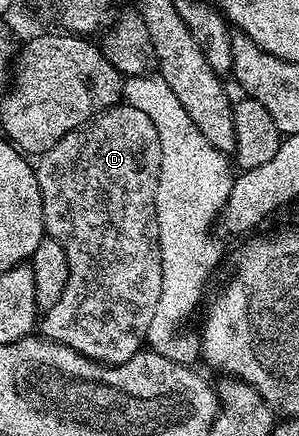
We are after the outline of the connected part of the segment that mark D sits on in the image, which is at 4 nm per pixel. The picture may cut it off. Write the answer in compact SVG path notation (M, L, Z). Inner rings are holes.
M120 101L107 111L102 111L90 123L70 131L53 149L38 156L35 176L41 189L43 202L43 229L50 238L56 239L65 249L65 257L69 257L69 281L65 281L65 293L61 293L61 301L53 305L41 319L41 335L45 339L53 339L56 343L73 349L97 363L110 365L129 361L138 351L144 350L149 324L153 321L153 313L157 310L157 301L161 301L161 245L159 244L159 226L157 225L157 185L159 184L159 166L161 165L161 137L157 137L157 128L153 121L141 113L141 109L133 109L125 101Z

